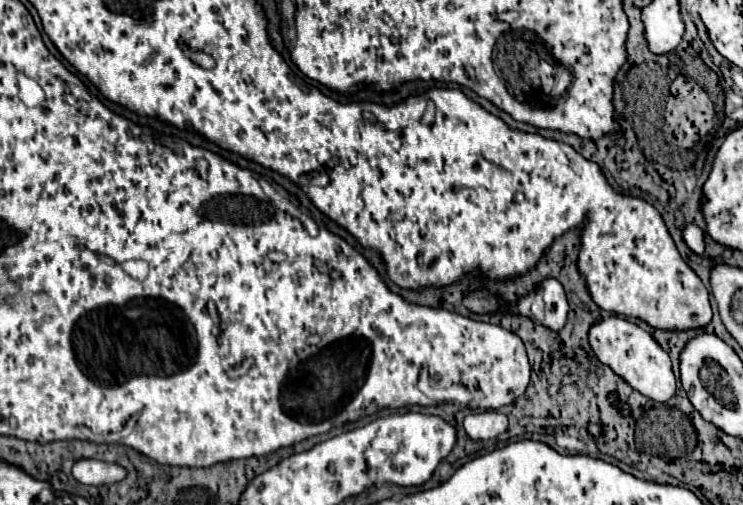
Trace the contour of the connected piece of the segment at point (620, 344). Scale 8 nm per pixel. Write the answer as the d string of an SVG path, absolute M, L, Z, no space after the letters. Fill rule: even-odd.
M610 317L592 325L588 339L598 361L608 365L622 379L626 379L632 385L632 389L660 403L668 401L676 393L676 379L672 373L668 353L654 341L650 333L646 333L638 325L620 317Z

